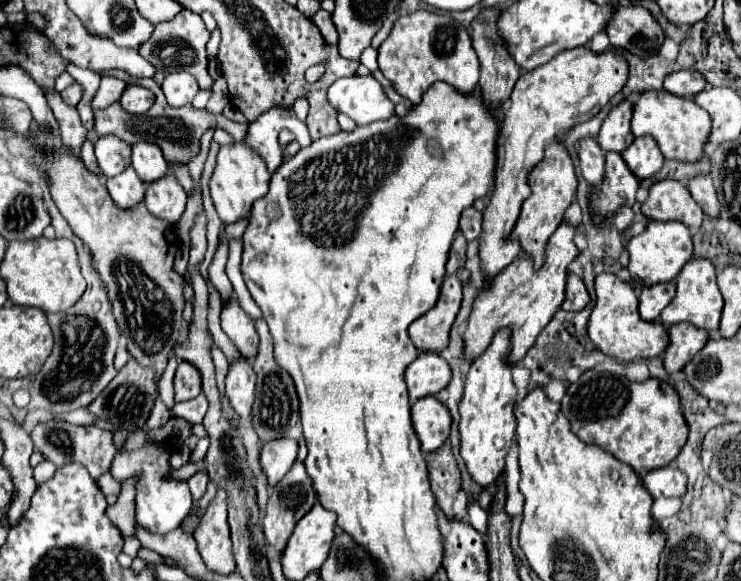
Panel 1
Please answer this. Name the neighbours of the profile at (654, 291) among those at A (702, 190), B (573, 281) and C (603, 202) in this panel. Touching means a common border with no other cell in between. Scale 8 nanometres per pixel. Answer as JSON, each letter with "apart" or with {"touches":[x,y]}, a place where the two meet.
{"A":"apart","B":"apart","C":"apart"}

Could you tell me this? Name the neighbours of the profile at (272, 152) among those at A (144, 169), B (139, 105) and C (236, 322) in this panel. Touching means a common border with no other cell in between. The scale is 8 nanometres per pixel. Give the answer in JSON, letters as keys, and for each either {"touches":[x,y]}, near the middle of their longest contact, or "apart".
{"A":"apart","B":"apart","C":"apart"}

